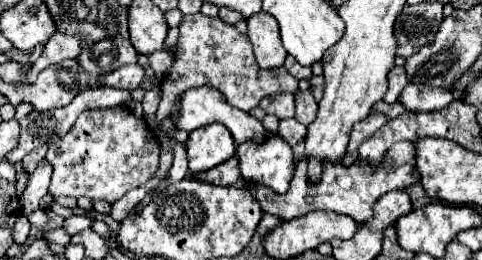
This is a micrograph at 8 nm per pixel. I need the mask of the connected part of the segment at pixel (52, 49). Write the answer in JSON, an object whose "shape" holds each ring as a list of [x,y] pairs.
{"shape":[[[55,33],[49,41],[47,41],[47,47],[45,51],[41,53],[41,57],[31,65],[31,69],[27,71],[25,75],[25,81],[27,83],[35,83],[37,81],[37,75],[51,67],[51,65],[57,65],[65,59],[75,59],[81,51],[81,41],[77,41],[77,37],[73,35],[63,35],[63,33]]]}

